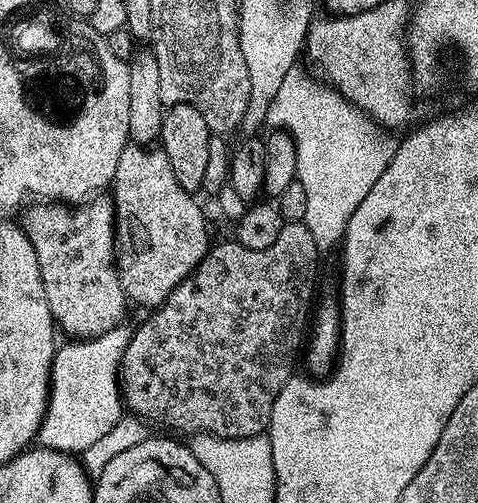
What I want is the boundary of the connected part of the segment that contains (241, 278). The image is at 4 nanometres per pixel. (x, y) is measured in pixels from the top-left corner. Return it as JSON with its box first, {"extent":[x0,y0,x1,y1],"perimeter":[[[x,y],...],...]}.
{"extent":[120,221,320,439],"perimeter":[[[301,221],[283,222],[280,237],[269,249],[244,249],[237,241],[230,243],[215,242],[204,258],[198,262],[198,267],[176,289],[172,289],[163,303],[153,308],[150,315],[137,328],[133,328],[128,349],[124,349],[122,366],[120,368],[120,386],[125,410],[131,416],[137,417],[147,424],[159,423],[162,427],[171,427],[174,431],[183,431],[186,437],[195,435],[219,435],[225,439],[243,439],[256,437],[269,428],[272,417],[272,405],[276,405],[276,397],[280,397],[280,389],[295,374],[294,358],[299,358],[297,347],[303,346],[308,335],[308,324],[312,319],[312,304],[314,299],[314,282],[318,279],[318,258],[320,252],[316,241],[312,241],[312,233],[308,233],[306,224]]]}

